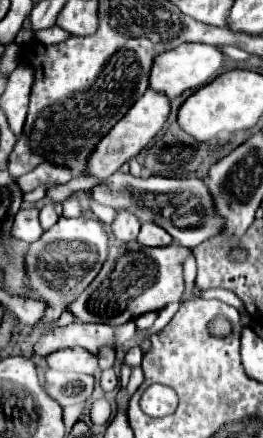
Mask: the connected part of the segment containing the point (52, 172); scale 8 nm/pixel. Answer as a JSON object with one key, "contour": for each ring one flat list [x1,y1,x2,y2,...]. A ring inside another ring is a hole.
{"contour":[[42,163,34,171,18,177,16,183,18,183,18,187,22,187,22,193,28,193,28,191,32,191,36,187,44,187,48,191,50,187,64,185,70,179,72,179,70,169,56,167,56,165,50,165,50,163]]}

